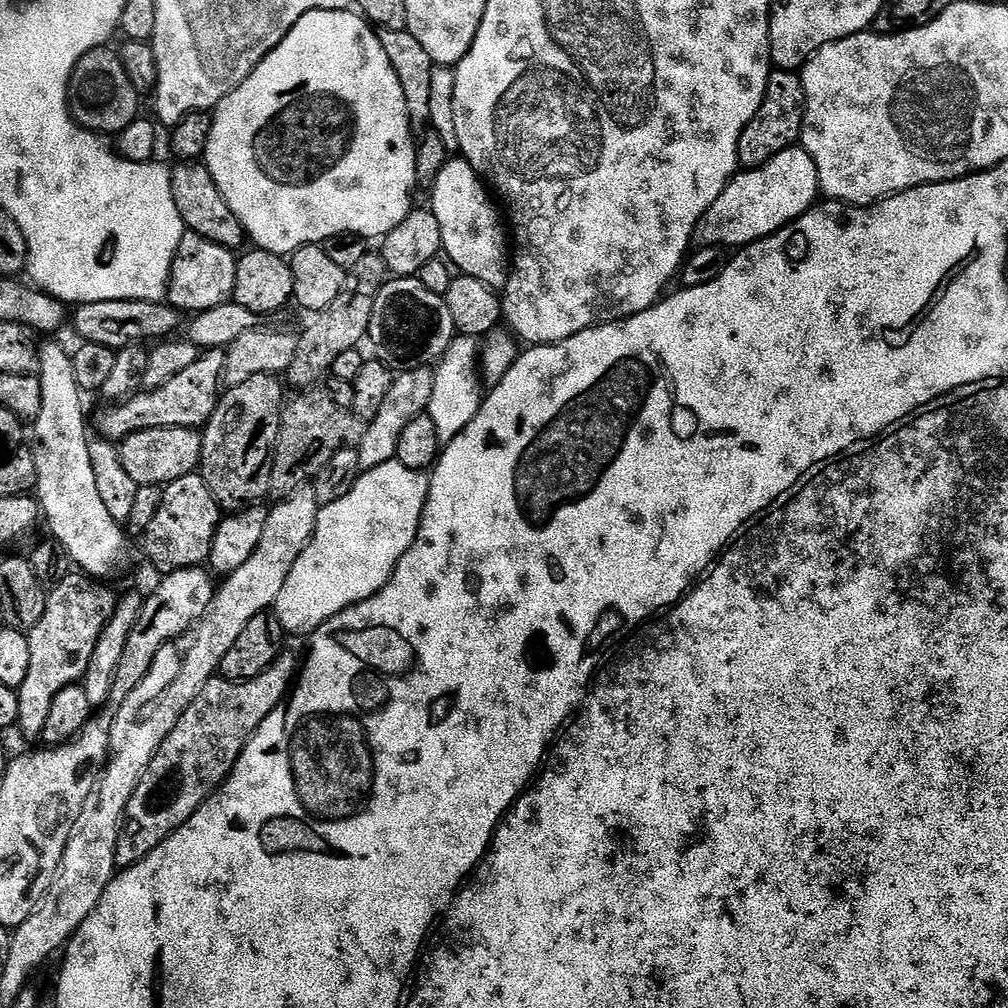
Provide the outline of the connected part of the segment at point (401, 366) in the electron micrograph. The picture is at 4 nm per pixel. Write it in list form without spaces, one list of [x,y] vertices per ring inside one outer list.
[[[392,278],[380,287],[376,296],[374,310],[370,314],[370,326],[366,337],[367,343],[372,343],[372,352],[377,361],[387,364],[397,373],[409,372],[415,368],[427,368],[435,365],[443,356],[444,351],[452,345],[454,329],[450,310],[444,304],[442,296],[430,294],[426,286],[422,286],[419,278]]]

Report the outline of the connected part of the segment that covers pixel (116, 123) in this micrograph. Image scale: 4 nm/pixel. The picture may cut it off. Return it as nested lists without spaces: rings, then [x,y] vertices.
[[[102,47],[87,52],[74,66],[72,76],[68,80],[69,113],[83,131],[93,134],[120,134],[138,119],[136,107],[139,106],[141,97],[136,94],[116,96],[120,80],[122,84],[120,57],[115,51],[108,51],[107,47]]]

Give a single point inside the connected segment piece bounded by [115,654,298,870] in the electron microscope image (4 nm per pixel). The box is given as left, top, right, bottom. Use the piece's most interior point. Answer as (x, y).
(196, 758)

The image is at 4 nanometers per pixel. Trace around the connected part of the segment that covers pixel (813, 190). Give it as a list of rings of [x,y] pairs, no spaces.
[[[802,146],[790,147],[761,168],[744,170],[733,176],[714,206],[710,206],[698,222],[692,244],[696,248],[739,250],[745,244],[764,240],[779,228],[793,224],[817,203],[816,196],[820,195],[818,170],[810,154]]]

